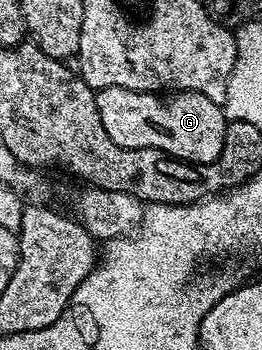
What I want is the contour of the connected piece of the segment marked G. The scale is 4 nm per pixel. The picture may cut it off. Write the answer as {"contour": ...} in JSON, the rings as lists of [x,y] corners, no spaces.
{"contour":[[[109,86],[96,91],[95,101],[101,114],[101,122],[109,138],[113,138],[117,146],[156,148],[178,160],[186,160],[188,164],[208,164],[217,158],[217,154],[221,154],[229,121],[223,115],[222,107],[209,102],[205,94],[156,94]]]}

